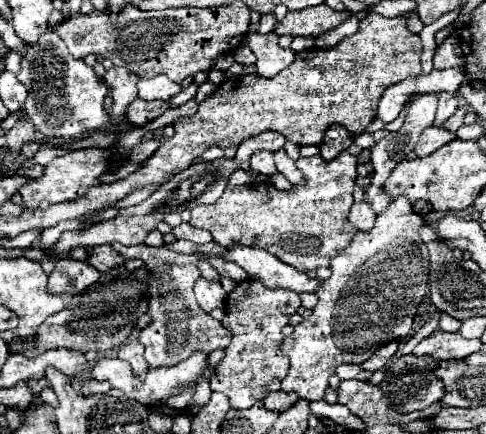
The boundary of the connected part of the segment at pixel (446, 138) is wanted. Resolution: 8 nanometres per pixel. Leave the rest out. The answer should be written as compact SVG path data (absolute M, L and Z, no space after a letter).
M431 126L431 128L427 128L427 130L421 132L421 138L419 138L417 146L415 146L415 152L417 152L419 158L429 156L431 152L439 150L441 146L445 146L447 142L451 142L451 140L455 140L455 138L457 138L457 134L451 134L449 130Z

